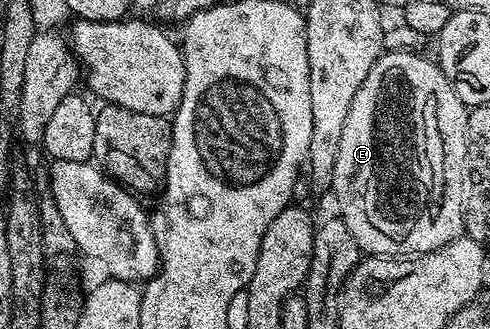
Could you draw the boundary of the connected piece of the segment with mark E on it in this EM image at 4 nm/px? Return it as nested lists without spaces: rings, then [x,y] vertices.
[[[382,52],[377,62],[367,71],[367,79],[363,79],[363,87],[355,91],[355,99],[351,99],[351,111],[347,111],[347,123],[343,123],[343,139],[339,143],[339,155],[335,159],[333,184],[331,193],[337,196],[337,209],[341,221],[347,223],[347,231],[355,235],[355,243],[359,243],[362,254],[384,255],[420,255],[430,253],[465,233],[465,190],[467,188],[467,162],[469,160],[469,144],[467,143],[467,123],[469,121],[441,121],[437,115],[437,97],[423,95],[429,93],[433,81],[442,81],[441,66],[436,60],[420,57],[417,53]]]

